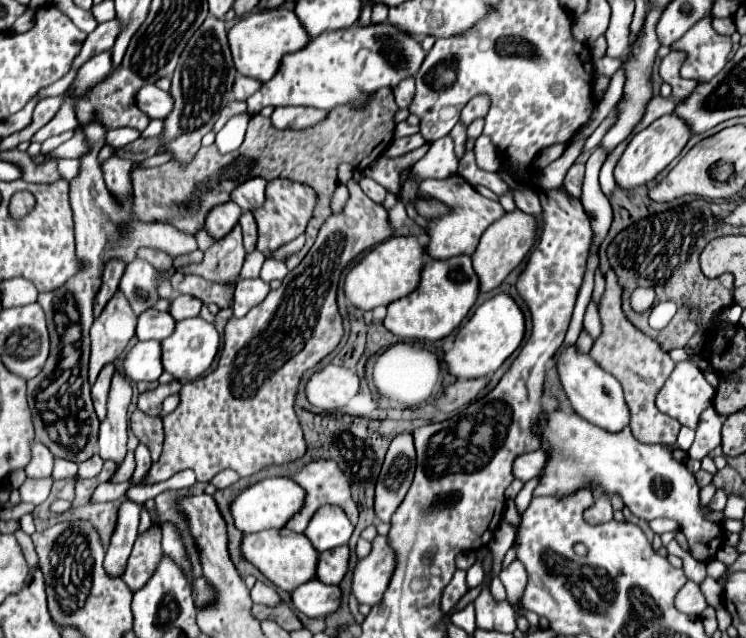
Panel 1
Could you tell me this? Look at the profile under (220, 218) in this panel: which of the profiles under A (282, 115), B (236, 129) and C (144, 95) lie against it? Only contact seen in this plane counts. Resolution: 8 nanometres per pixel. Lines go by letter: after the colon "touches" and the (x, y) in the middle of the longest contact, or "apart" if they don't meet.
A: apart
B: apart
C: apart

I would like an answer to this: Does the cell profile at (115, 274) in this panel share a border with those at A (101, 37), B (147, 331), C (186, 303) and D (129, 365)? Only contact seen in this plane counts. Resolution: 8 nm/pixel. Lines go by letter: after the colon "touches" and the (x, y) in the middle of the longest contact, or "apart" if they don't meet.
A: apart
B: apart
C: apart
D: apart

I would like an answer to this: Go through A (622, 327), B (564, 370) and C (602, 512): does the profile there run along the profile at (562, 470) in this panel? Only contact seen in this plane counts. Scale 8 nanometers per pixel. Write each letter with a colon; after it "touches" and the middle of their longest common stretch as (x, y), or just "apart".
A: touches (645, 442)
B: touches (598, 425)
C: touches (605, 493)

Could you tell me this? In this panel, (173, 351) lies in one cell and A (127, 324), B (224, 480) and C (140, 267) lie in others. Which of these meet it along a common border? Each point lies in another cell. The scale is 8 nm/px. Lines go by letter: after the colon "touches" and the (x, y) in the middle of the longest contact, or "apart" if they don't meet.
A: apart
B: apart
C: apart

